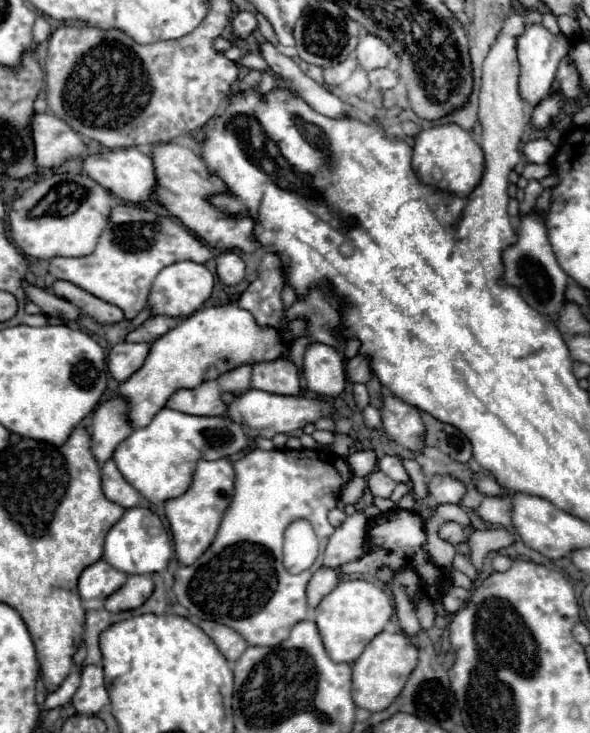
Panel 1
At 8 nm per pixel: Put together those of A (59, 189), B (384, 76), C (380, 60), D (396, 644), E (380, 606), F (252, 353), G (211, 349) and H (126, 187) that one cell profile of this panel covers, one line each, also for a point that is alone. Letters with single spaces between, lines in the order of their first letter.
A
B
C
D
E
F G
H

